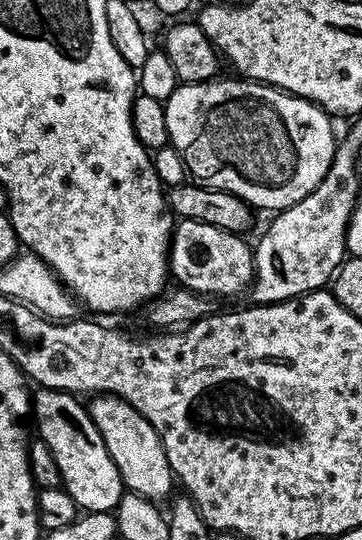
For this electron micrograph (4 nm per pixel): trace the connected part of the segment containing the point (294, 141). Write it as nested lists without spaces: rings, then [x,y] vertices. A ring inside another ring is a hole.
[[[244,78],[221,79],[204,80],[201,84],[178,83],[177,89],[164,101],[169,144],[181,156],[186,173],[194,176],[192,179],[198,185],[230,192],[257,210],[280,210],[305,199],[327,174],[337,148],[330,113],[310,100],[269,84]]]

